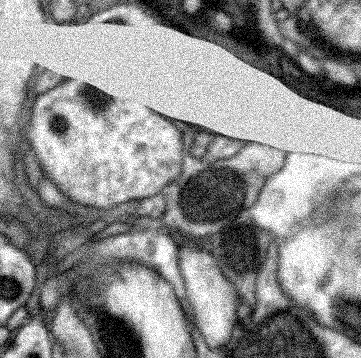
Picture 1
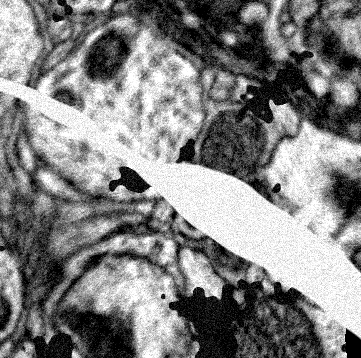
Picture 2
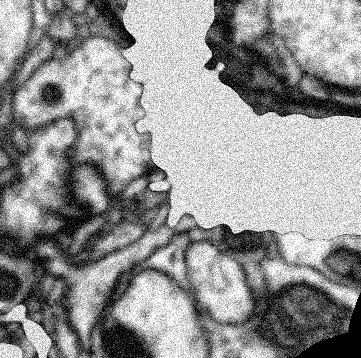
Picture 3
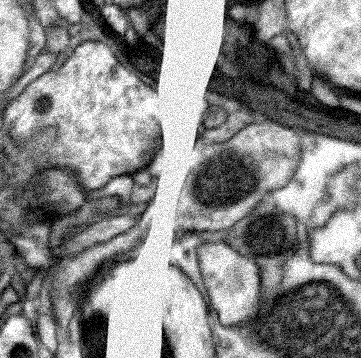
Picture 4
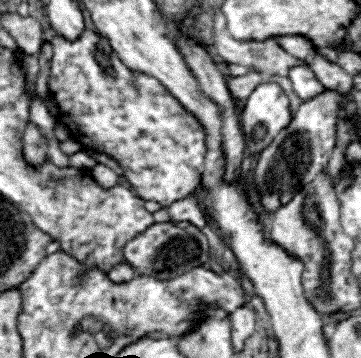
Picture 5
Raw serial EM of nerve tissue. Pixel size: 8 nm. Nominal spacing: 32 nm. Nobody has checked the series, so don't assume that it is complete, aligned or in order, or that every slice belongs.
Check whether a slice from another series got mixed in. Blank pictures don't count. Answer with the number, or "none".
5

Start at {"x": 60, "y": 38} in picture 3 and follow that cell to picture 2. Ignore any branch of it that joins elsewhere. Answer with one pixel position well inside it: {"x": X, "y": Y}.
{"x": 61, "y": 29}

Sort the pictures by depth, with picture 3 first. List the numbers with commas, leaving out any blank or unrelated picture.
3, 4, 1, 2

